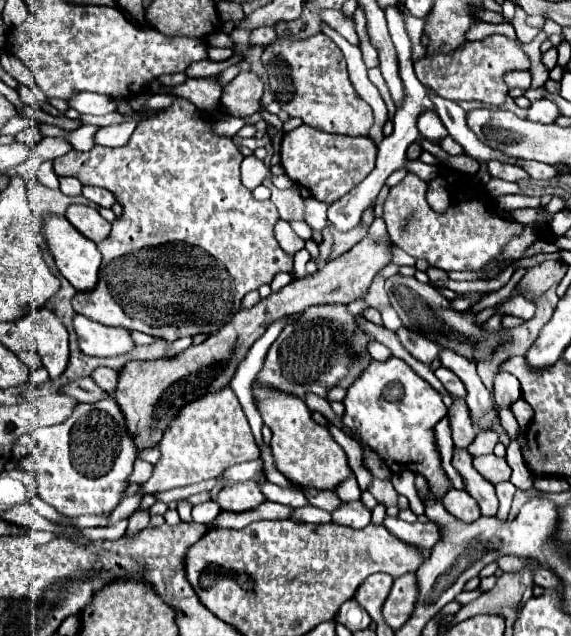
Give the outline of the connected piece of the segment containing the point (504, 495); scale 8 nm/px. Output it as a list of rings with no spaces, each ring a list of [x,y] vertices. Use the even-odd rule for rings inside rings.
[[[501,482],[501,484],[497,484],[497,486],[495,486],[495,490],[497,490],[499,502],[501,502],[497,518],[505,520],[505,518],[507,518],[507,512],[509,512],[509,508],[511,508],[511,498],[513,498],[513,494],[515,494],[515,490],[517,490],[517,488],[515,488],[511,482]]]

